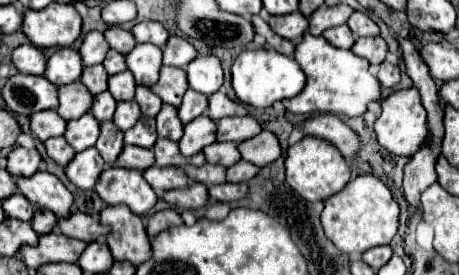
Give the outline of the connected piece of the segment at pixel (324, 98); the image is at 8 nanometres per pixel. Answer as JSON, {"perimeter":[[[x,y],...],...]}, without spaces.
{"perimeter":[[[309,31],[303,35],[301,43],[295,47],[295,61],[307,75],[305,89],[293,99],[285,99],[283,105],[291,113],[333,113],[345,117],[359,117],[367,111],[369,101],[381,97],[381,85],[369,71],[369,61],[357,57],[353,51],[333,47],[325,37],[315,37]]]}

